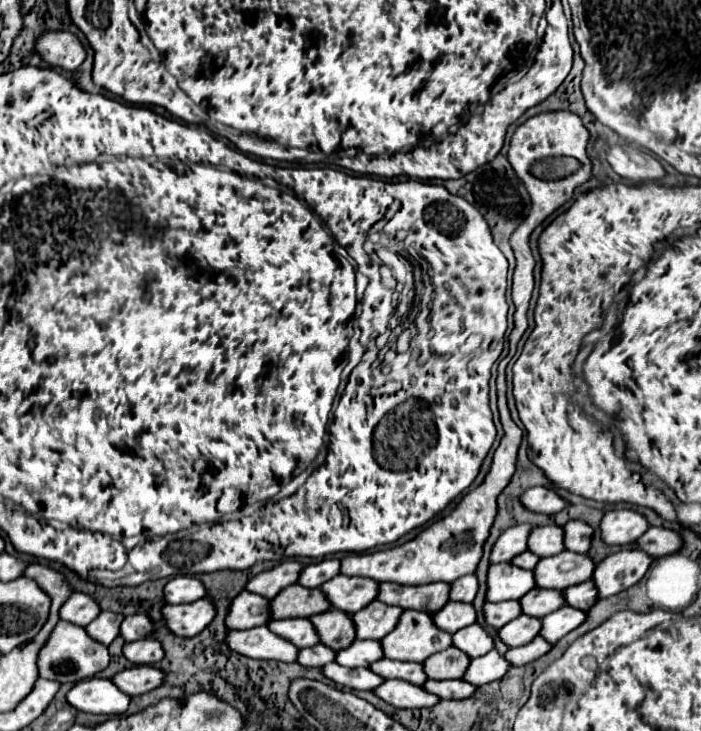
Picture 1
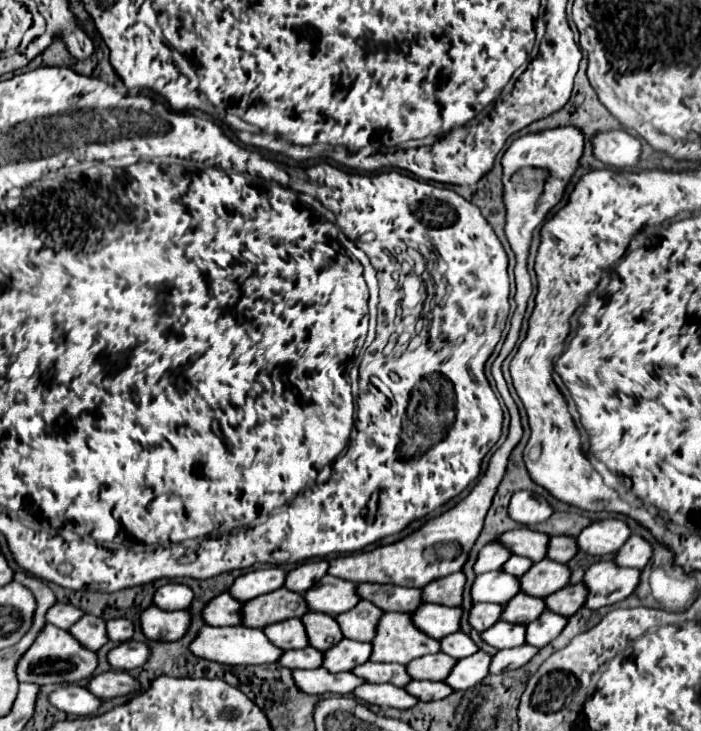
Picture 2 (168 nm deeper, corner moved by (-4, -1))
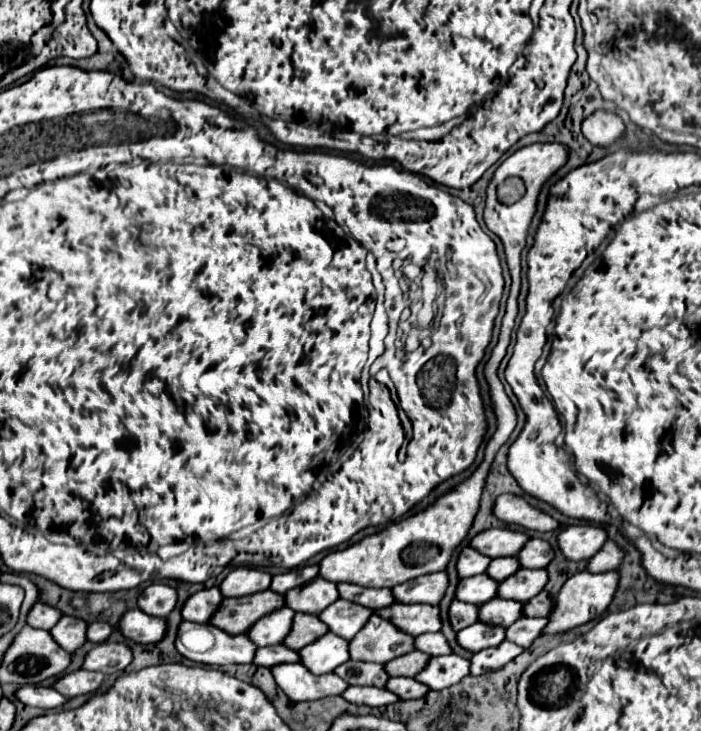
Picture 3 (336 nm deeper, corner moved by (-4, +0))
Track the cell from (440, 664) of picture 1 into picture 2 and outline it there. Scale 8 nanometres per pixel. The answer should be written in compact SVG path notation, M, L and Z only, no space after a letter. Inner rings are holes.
M441 652L413 660L411 664L407 664L407 672L409 676L413 676L413 680L445 680L451 674L451 668L455 668L455 664L455 658Z

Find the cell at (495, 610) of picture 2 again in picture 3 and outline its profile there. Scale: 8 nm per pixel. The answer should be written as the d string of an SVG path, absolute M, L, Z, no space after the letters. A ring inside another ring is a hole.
M453 601L451 607L449 607L449 621L451 621L453 631L465 629L465 627L477 623L477 611L479 611L477 605L461 603L461 601Z

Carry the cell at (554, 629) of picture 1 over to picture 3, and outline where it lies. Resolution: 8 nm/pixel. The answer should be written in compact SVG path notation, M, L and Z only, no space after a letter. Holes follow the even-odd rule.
M523 617L519 619L519 623L511 623L511 627L507 627L507 641L519 647L529 647L541 635L545 625L547 625L547 619Z

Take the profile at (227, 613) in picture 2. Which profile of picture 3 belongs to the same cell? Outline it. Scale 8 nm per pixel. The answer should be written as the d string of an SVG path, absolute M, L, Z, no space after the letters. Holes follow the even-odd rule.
M217 587L211 589L203 589L193 593L183 609L181 609L181 617L185 621L195 621L195 623L207 623L211 619L211 615L215 613L215 609L219 607L219 603L223 601L223 595Z

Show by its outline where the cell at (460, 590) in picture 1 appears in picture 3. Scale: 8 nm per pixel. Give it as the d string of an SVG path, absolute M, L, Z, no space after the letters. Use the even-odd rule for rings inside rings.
M431 573L423 575L419 579L411 579L411 583L403 583L399 587L393 587L391 593L399 603L429 603L439 605L447 589L447 573Z

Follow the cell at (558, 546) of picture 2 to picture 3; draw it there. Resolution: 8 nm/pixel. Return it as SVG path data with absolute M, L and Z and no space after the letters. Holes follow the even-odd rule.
M529 539L517 555L523 569L543 569L553 559L553 551L543 539Z

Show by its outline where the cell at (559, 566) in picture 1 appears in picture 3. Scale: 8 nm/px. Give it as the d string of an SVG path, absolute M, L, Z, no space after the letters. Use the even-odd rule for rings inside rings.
M519 569L515 575L499 583L499 597L527 603L527 599L543 591L545 583L547 583L545 569Z

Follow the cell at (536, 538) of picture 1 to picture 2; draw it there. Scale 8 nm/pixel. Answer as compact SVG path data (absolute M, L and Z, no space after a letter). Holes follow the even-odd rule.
M517 528L513 532L505 532L499 540L517 556L525 556L533 562L541 562L547 554L549 536L531 528Z

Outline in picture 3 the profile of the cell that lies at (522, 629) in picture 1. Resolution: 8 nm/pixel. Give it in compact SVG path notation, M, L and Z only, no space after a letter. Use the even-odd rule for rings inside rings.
M473 623L471 627L457 631L457 643L471 653L477 653L487 647L495 647L503 639L505 639L503 627L489 627L485 623Z

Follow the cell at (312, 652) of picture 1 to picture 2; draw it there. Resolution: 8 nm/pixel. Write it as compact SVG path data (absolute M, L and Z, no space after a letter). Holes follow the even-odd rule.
M313 646L301 648L301 650L287 650L279 658L279 664L291 670L309 670L309 668L319 668L323 664L323 652L315 650Z

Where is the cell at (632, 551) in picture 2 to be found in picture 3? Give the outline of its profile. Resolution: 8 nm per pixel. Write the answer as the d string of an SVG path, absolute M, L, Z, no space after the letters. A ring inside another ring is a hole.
M607 541L605 547L601 547L595 557L591 557L591 561L587 561L587 569L591 573L607 573L607 571L615 571L619 567L623 559L623 551L613 543Z

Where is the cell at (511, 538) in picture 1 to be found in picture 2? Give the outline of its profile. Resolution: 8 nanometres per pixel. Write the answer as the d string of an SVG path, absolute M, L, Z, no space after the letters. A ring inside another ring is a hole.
M499 540L497 542L491 542L491 544L487 544L481 550L481 554L479 554L477 562L475 562L475 574L499 570L509 558L511 558L511 550L507 546L499 544Z

